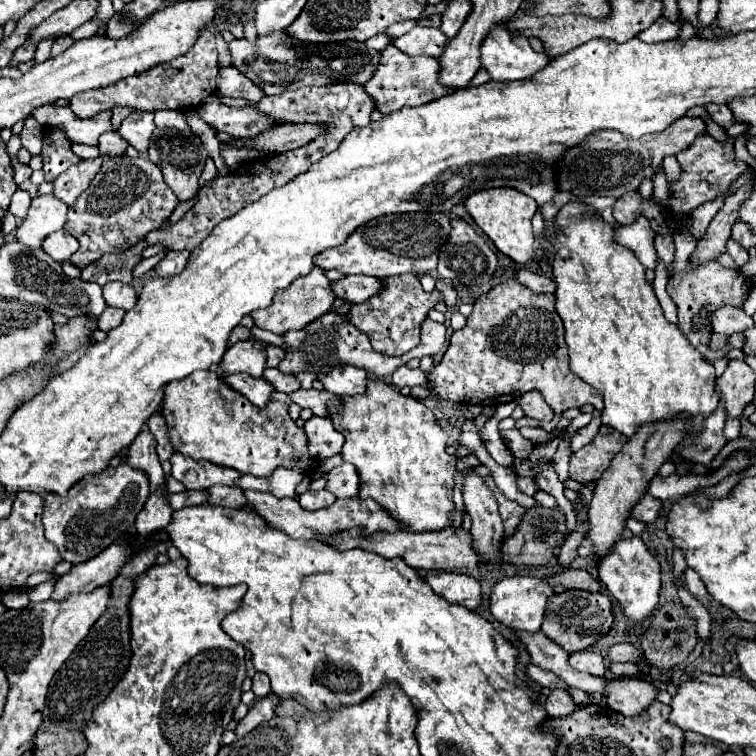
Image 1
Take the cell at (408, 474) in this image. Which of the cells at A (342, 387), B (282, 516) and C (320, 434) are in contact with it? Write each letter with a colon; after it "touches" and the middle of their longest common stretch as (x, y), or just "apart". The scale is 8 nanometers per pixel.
A: touches (358, 394)
B: touches (382, 509)
C: touches (339, 433)

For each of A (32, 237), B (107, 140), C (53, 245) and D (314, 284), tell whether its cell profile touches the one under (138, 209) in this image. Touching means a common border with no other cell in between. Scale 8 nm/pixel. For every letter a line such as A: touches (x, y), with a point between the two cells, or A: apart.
A: touches (66, 218)
B: touches (114, 157)
C: touches (75, 239)
D: apart

